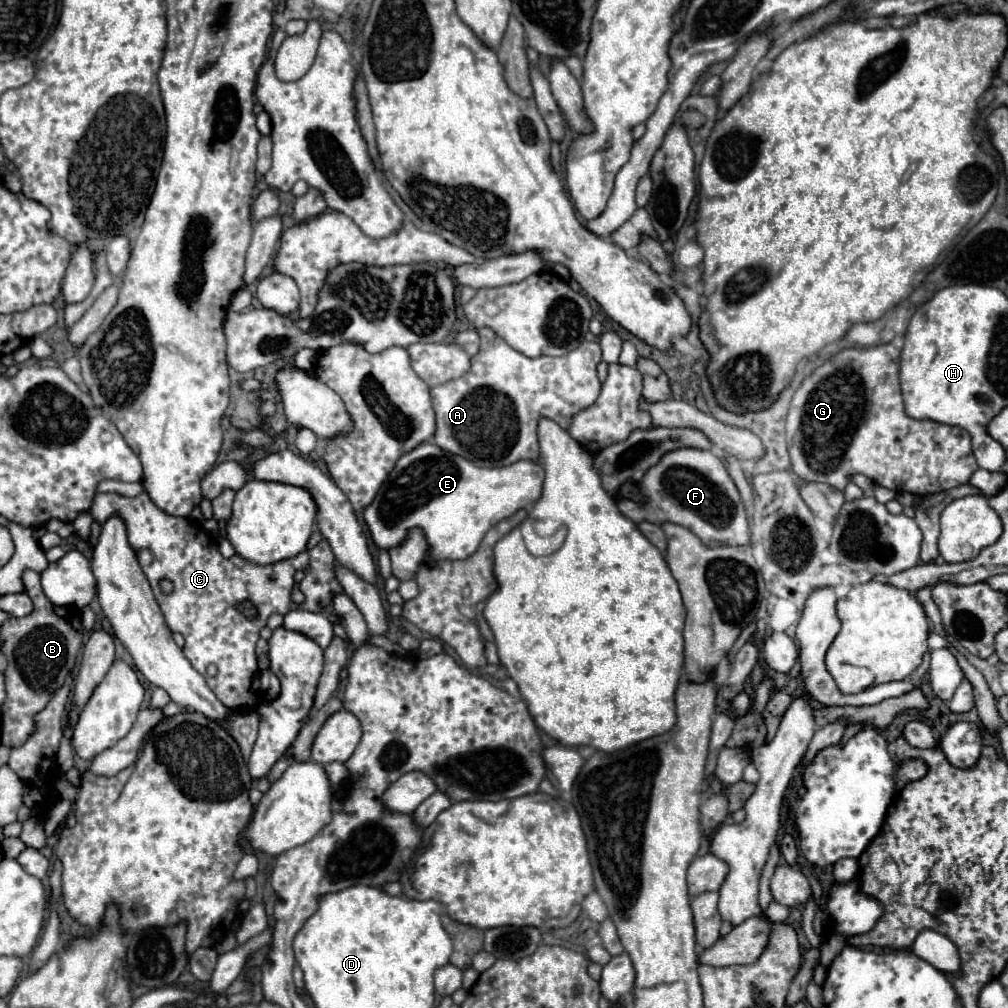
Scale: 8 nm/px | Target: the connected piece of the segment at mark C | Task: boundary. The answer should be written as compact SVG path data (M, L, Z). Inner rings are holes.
M97 493L91 505L91 513L99 523L109 519L113 513L119 513L125 519L129 543L137 551L139 565L153 587L155 599L165 615L169 629L185 637L185 657L203 677L209 663L215 663L219 667L217 675L207 679L207 685L225 707L235 711L253 711L261 703L255 643L259 639L259 631L267 625L269 615L285 615L293 611L293 585L299 585L299 589L305 593L307 599L301 609L307 611L323 611L337 593L343 593L341 583L335 575L337 561L329 547L329 541L325 539L321 539L317 547L303 551L297 557L273 565L257 565L239 555L223 559L217 545L201 527L189 519L163 513L151 505L147 493L141 493L133 499L117 493ZM299 569L307 569L307 575L297 583L295 573ZM163 579L169 579L173 583L171 593L161 591L159 583ZM245 599L253 601L259 609L259 617L255 621L245 619L235 609L235 603Z

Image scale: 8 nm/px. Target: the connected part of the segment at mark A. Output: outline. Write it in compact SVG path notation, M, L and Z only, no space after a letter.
M489 327L477 329L481 337L479 353L471 357L471 369L465 377L447 381L445 385L431 387L431 401L437 415L437 429L433 435L433 443L441 449L461 455L481 467L501 467L511 465L519 459L539 459L537 445L537 421L541 417L549 417L557 421L561 427L569 427L573 417L593 405L599 397L601 383L597 379L597 365L601 361L601 347L597 341L583 341L575 351L561 357L537 357L531 359L513 347L509 347L499 335Z

